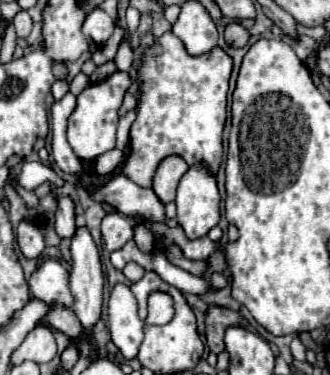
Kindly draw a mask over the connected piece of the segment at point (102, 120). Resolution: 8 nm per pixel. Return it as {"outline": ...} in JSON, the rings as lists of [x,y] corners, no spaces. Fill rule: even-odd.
{"outline":[[[116,70],[108,78],[100,82],[92,82],[78,94],[78,104],[68,118],[68,142],[74,150],[74,154],[82,162],[94,162],[104,152],[112,150],[116,146],[116,128],[118,128],[118,108],[124,100],[124,94],[128,92],[132,84],[132,78],[128,72]]]}

